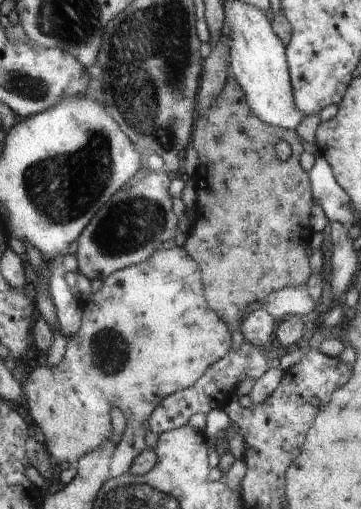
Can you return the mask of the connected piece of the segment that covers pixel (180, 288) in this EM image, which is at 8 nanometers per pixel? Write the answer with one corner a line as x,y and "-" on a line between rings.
175,246
170,248
170,250
158,250
158,252
154,252
154,255
150,256
150,259
147,259
145,262
124,268
122,271
114,272
113,275
104,278
100,290
92,293
88,302
82,304
83,318
81,326
78,333
69,336
70,343
66,346
64,358
62,358
56,366
36,368
30,380
24,386
27,407
30,409
30,412
32,412
34,421
42,429
45,436
46,448
48,448
56,461
67,462
70,466
75,466
78,461
87,455
105,447
114,434
111,422
111,411
113,407
117,407
125,415
126,425
124,433
118,442
116,454
114,454
112,463
110,464
112,469
111,475
116,477
125,474
129,470
134,458
137,458
138,454
141,454
147,449
145,436
150,432
149,419
158,406
162,404
162,400
164,400
167,395
182,391
187,387
192,387
209,371
210,367
213,367
218,360
221,360
231,350
231,330
228,330
228,325
221,320
221,317
218,316
216,312
213,312
210,305
206,304
207,298
204,298
205,286
202,286
202,280
204,278
200,278
200,270
201,268
197,262
192,260
192,258
188,256
187,251
182,247
179,248

